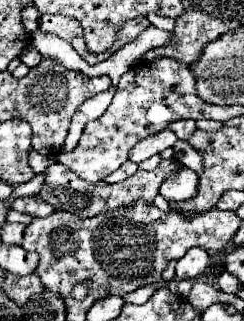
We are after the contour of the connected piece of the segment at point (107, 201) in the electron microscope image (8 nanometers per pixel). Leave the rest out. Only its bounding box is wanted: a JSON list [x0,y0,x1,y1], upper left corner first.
[37,158,183,218]

